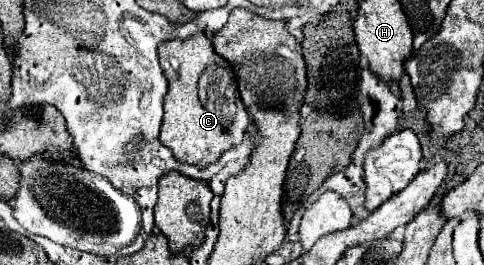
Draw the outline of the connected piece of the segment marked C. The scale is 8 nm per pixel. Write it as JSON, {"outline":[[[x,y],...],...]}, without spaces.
{"outline":[[[197,32],[183,42],[163,42],[159,46],[159,62],[169,80],[159,140],[173,152],[175,160],[203,168],[239,146],[245,138],[249,116],[237,92],[233,68],[213,50],[209,38]]]}

